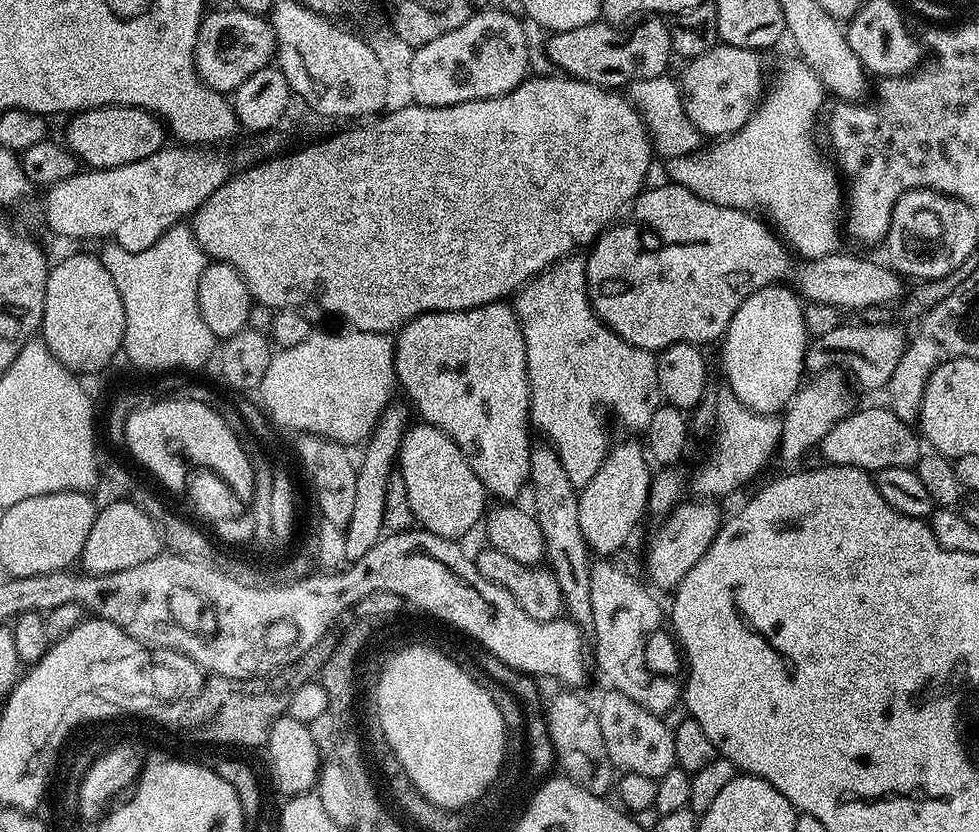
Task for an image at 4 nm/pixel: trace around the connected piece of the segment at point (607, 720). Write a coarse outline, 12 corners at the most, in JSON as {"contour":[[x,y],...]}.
{"contour":[[626,694],[595,709],[617,773],[676,767],[672,728]]}

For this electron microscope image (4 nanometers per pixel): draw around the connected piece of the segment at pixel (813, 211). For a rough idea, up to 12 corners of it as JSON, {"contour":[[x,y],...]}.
{"contour":[[777,70],[742,130],[669,159],[706,202],[759,210],[803,259],[846,196],[812,141],[824,83]]}

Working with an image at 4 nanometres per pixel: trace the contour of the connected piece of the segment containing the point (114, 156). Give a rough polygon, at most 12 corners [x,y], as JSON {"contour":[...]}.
{"contour":[[144,108],[75,113],[62,137],[81,165],[113,168],[165,147]]}

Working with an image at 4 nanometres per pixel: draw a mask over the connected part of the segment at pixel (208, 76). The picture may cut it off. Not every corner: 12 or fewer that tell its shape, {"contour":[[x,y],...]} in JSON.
{"contour":[[209,11],[196,39],[196,72],[235,93],[269,67],[276,35],[264,16]]}

